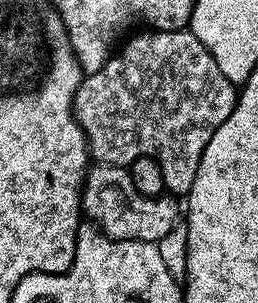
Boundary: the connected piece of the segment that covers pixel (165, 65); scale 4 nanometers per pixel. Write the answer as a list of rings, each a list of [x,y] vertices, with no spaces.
[[[185,28],[180,31],[160,31],[153,29],[141,32],[143,33],[138,36],[131,35],[119,47],[119,50],[111,55],[110,59],[107,60],[106,64],[100,70],[89,73],[81,84],[78,85],[78,90],[73,100],[74,115],[82,128],[82,132],[86,136],[87,149],[93,161],[100,164],[128,168],[136,158],[150,156],[161,167],[163,187],[174,194],[185,194],[189,192],[192,182],[196,178],[196,171],[199,169],[200,158],[203,157],[204,147],[211,141],[212,134],[223,124],[224,119],[228,118],[229,114],[232,114],[232,110],[235,108],[238,90],[234,84],[228,82],[224,74],[220,73],[215,59],[212,58],[212,54],[208,52],[204,44],[189,29]]]

